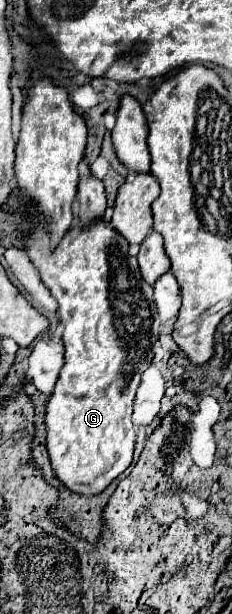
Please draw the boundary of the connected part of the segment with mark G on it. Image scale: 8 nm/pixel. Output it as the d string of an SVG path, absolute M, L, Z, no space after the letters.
M103 219L83 231L73 227L53 253L49 251L47 231L35 229L27 237L27 255L59 303L59 319L65 325L65 367L45 417L51 467L69 491L97 495L133 461L137 439L131 421L135 389L141 383L139 373L145 373L151 365L153 345L159 339L153 287L141 279L139 265L129 255L125 239Z

